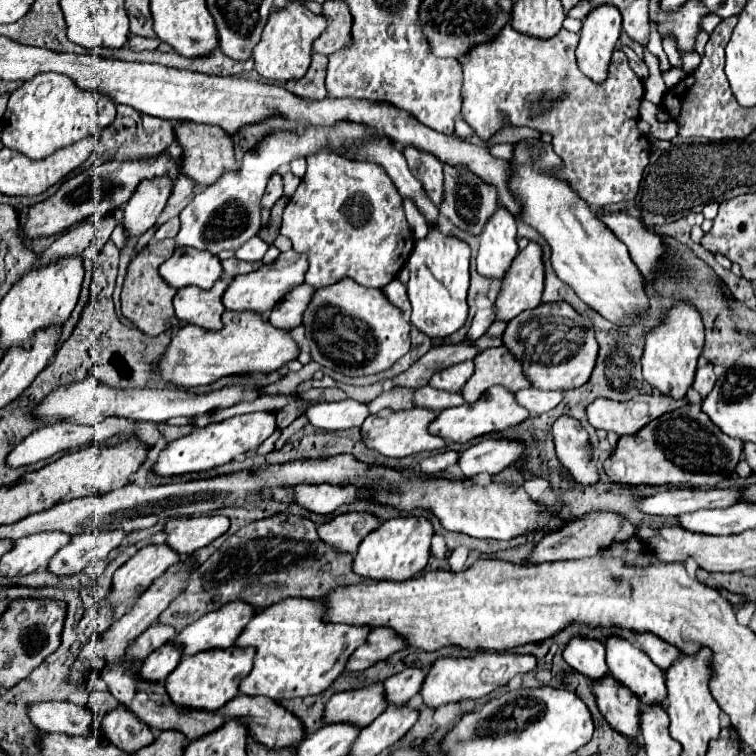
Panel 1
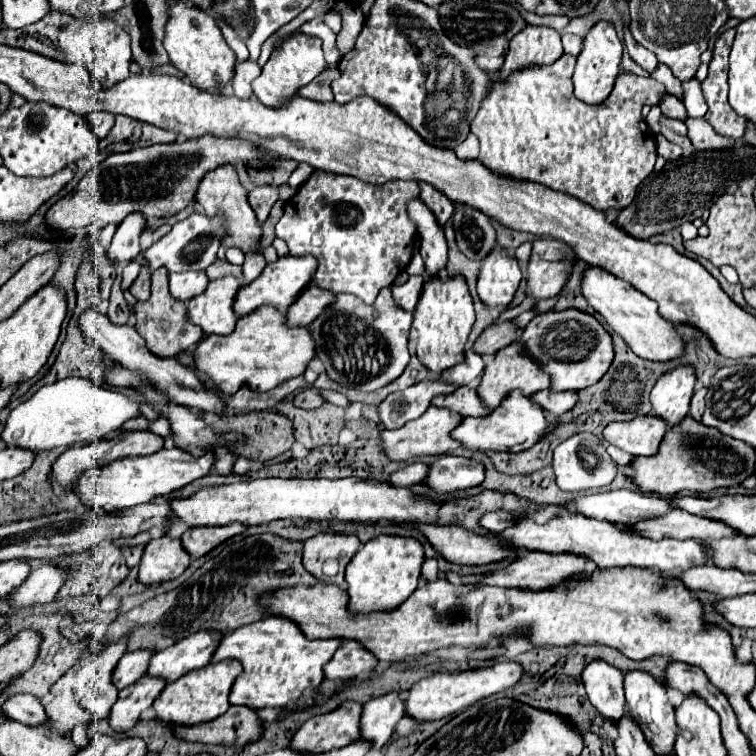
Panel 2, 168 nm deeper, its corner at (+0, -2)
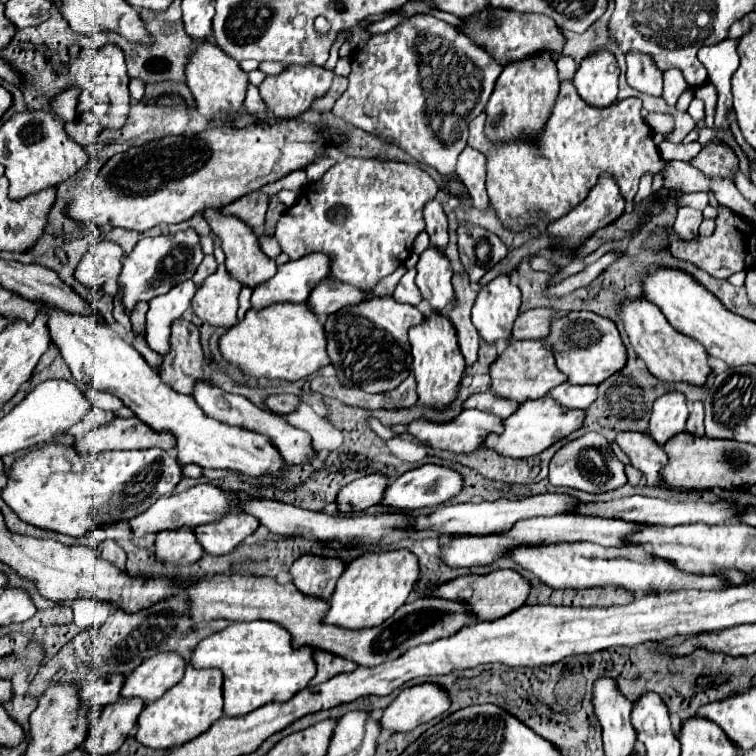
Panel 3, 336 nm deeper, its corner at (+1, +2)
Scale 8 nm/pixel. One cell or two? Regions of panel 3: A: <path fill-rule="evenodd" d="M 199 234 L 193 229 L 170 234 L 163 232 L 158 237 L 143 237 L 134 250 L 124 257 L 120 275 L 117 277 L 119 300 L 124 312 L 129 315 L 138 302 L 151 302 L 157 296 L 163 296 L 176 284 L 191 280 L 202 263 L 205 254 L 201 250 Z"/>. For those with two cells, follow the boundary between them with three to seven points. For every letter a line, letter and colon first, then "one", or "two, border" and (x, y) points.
A: one

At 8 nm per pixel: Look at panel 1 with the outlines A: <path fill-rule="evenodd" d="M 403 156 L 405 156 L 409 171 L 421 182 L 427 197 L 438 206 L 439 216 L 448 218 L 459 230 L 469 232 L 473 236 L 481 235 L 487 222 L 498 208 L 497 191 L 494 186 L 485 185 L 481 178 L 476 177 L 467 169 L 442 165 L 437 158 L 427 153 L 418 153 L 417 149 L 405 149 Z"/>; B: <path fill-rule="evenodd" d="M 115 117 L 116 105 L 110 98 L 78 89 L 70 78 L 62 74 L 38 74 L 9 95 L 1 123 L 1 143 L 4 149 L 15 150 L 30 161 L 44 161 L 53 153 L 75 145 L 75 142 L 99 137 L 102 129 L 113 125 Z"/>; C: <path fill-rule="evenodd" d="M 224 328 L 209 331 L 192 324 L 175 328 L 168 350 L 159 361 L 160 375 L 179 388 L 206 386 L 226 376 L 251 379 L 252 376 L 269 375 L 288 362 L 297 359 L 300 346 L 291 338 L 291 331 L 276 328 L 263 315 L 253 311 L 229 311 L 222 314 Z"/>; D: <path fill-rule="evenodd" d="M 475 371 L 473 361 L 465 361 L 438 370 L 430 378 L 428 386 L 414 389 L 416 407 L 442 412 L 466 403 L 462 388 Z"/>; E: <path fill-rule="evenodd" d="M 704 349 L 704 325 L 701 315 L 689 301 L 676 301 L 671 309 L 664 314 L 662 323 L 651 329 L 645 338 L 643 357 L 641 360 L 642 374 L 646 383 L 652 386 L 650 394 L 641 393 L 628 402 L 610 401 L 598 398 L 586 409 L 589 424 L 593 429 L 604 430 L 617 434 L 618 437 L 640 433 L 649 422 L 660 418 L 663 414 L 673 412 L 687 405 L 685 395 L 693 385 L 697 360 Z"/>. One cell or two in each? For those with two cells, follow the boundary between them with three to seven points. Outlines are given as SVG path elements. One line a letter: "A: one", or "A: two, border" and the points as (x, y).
A: two, border (442, 165), (443, 201), (439, 206)
B: two, border (100, 97), (96, 101), (97, 124), (102, 128)
C: one
D: two, border (428, 386), (449, 391), (461, 391)
E: two, border (653, 392), (660, 392), (674, 400), (685, 398)

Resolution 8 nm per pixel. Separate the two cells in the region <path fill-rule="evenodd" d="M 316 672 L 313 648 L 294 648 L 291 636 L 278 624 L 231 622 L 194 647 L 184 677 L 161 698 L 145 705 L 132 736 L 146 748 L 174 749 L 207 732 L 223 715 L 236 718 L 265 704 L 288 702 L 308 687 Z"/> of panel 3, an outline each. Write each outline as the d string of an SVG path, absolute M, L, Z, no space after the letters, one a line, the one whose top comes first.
M264 620L231 622L224 630L203 638L194 647L188 664L197 670L217 668L222 671L223 715L231 718L248 715L250 712L264 707L265 704L288 702L297 692L308 687L308 683L317 672L316 663L313 660L313 648L294 648L291 636L286 629Z
M188 664L184 677L173 688L161 698L145 705L138 715L133 738L146 748L154 750L174 749L175 746L182 746L190 740L195 740L223 717L222 684L223 675L220 669L197 670Z

